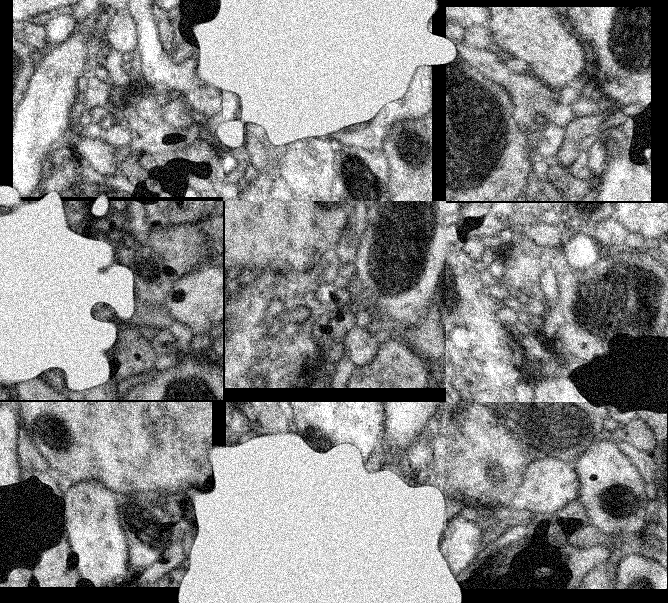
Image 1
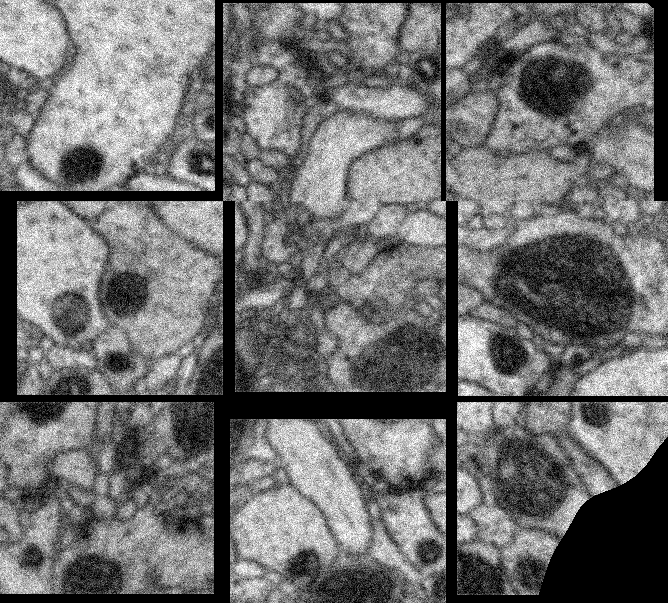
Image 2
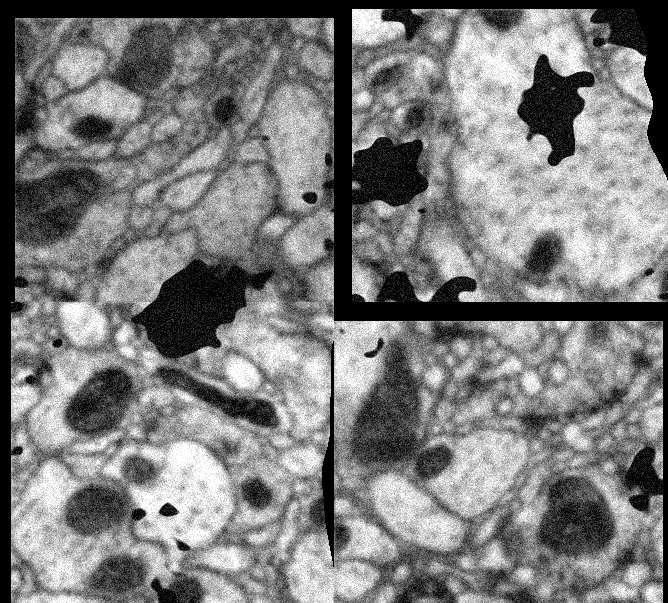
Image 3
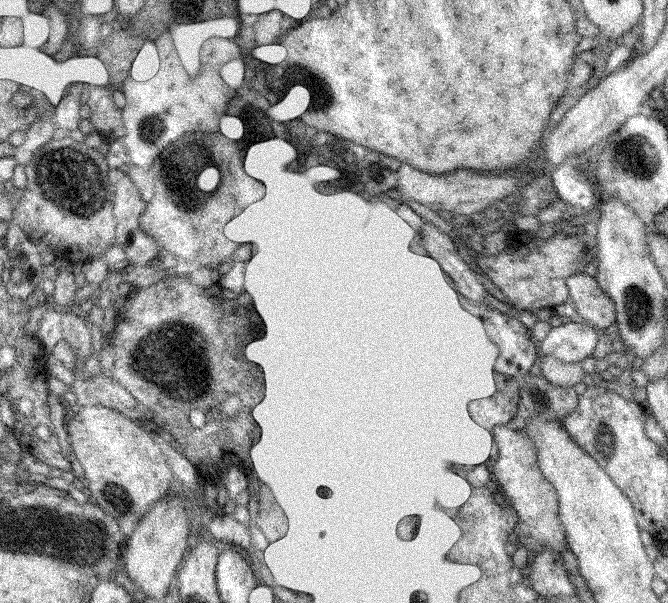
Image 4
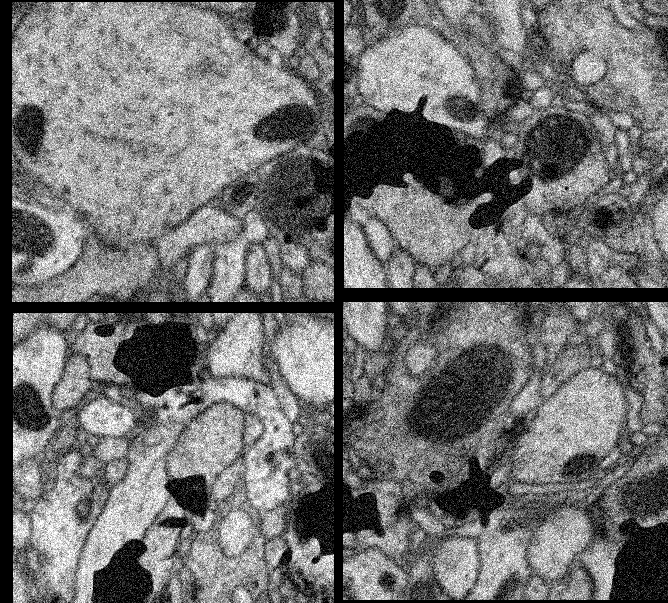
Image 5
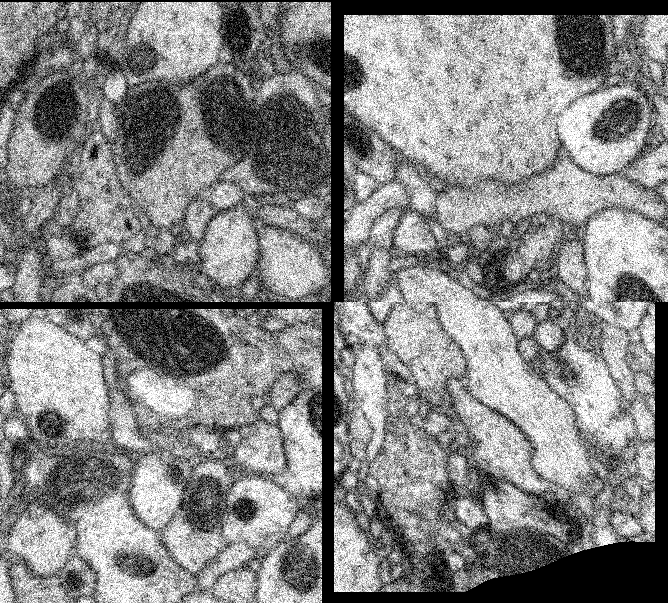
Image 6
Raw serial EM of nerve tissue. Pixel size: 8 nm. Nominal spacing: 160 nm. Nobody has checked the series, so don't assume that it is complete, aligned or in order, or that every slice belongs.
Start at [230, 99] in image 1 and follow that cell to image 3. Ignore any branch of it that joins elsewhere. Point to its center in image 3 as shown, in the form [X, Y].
[84, 324]

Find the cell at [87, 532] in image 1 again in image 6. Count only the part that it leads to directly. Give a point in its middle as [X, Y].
[226, 255]

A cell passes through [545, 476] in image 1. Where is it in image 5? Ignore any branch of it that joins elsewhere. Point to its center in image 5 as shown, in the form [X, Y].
[373, 581]

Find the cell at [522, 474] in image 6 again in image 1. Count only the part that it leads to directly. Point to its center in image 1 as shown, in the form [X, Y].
[527, 29]

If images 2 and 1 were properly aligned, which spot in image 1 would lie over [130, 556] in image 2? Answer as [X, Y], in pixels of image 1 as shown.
[470, 308]

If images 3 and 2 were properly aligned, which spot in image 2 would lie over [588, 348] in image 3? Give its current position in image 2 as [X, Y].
[107, 570]

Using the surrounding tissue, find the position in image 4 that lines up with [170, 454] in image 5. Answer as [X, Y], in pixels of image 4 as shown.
[505, 395]

